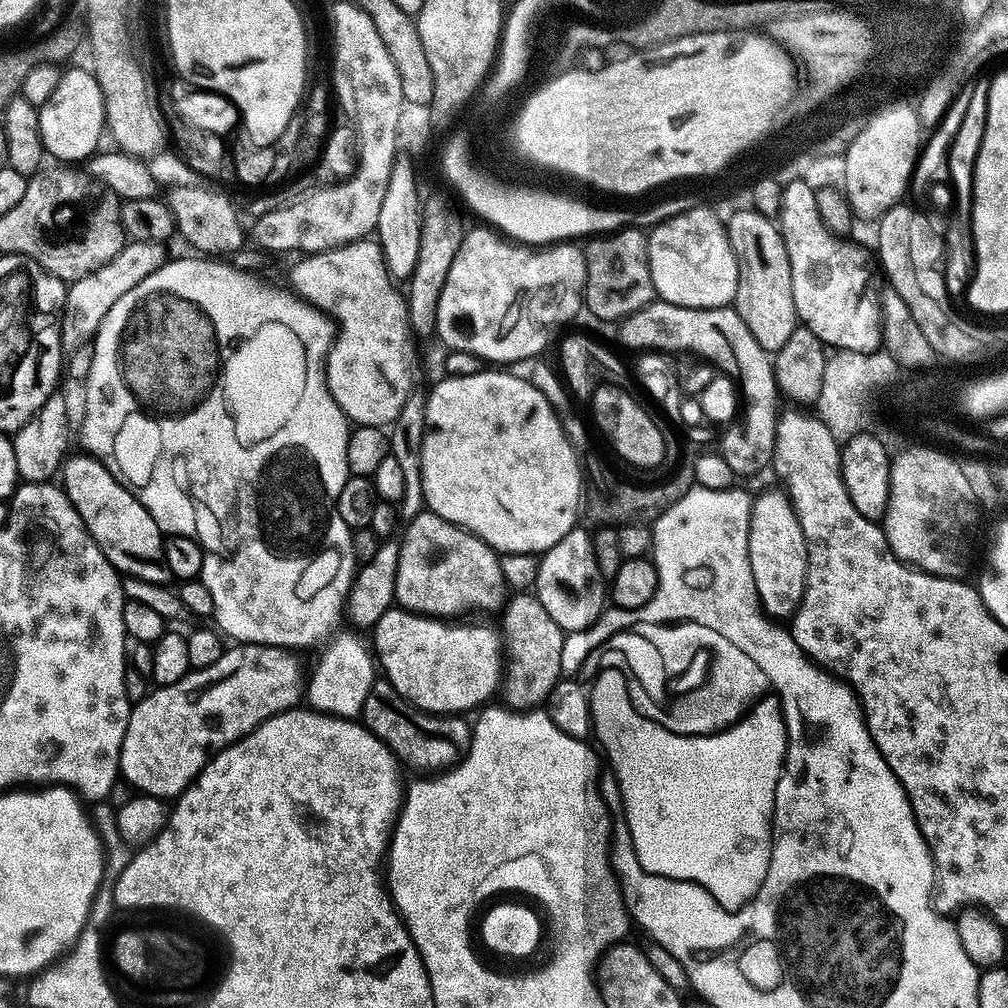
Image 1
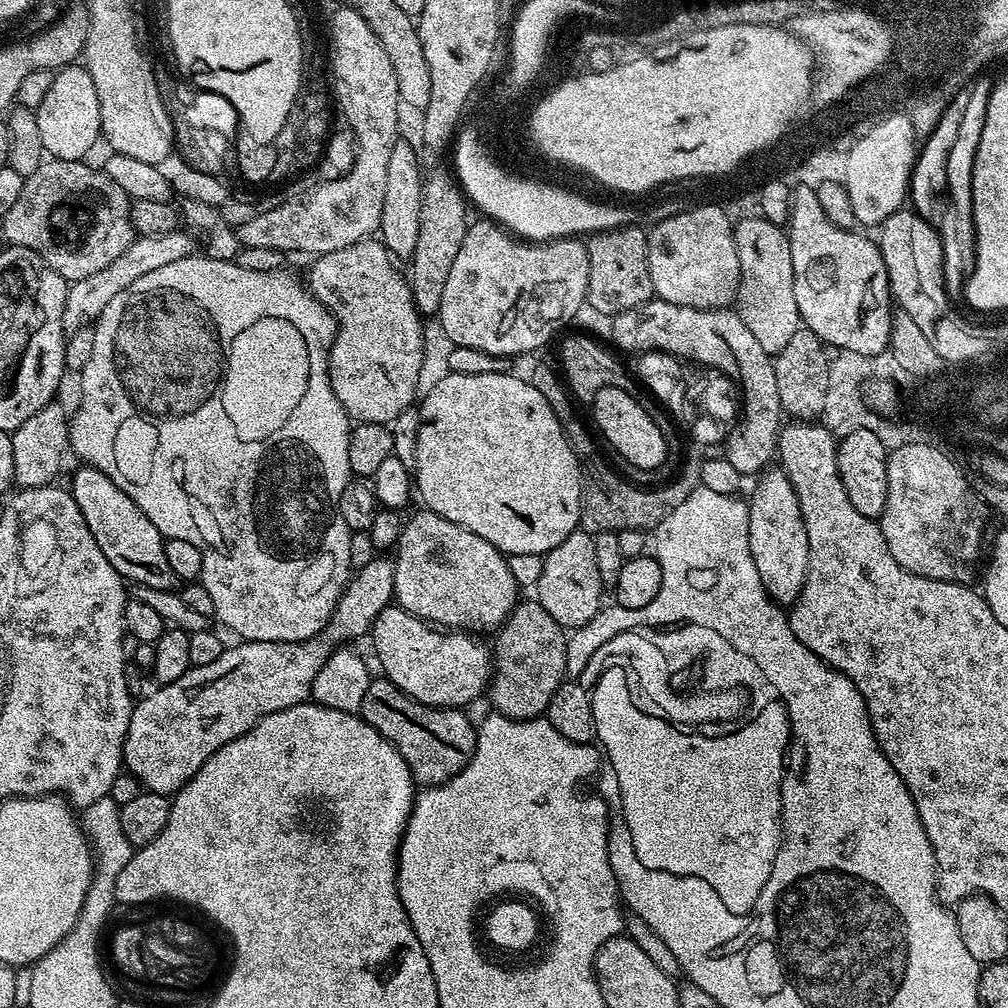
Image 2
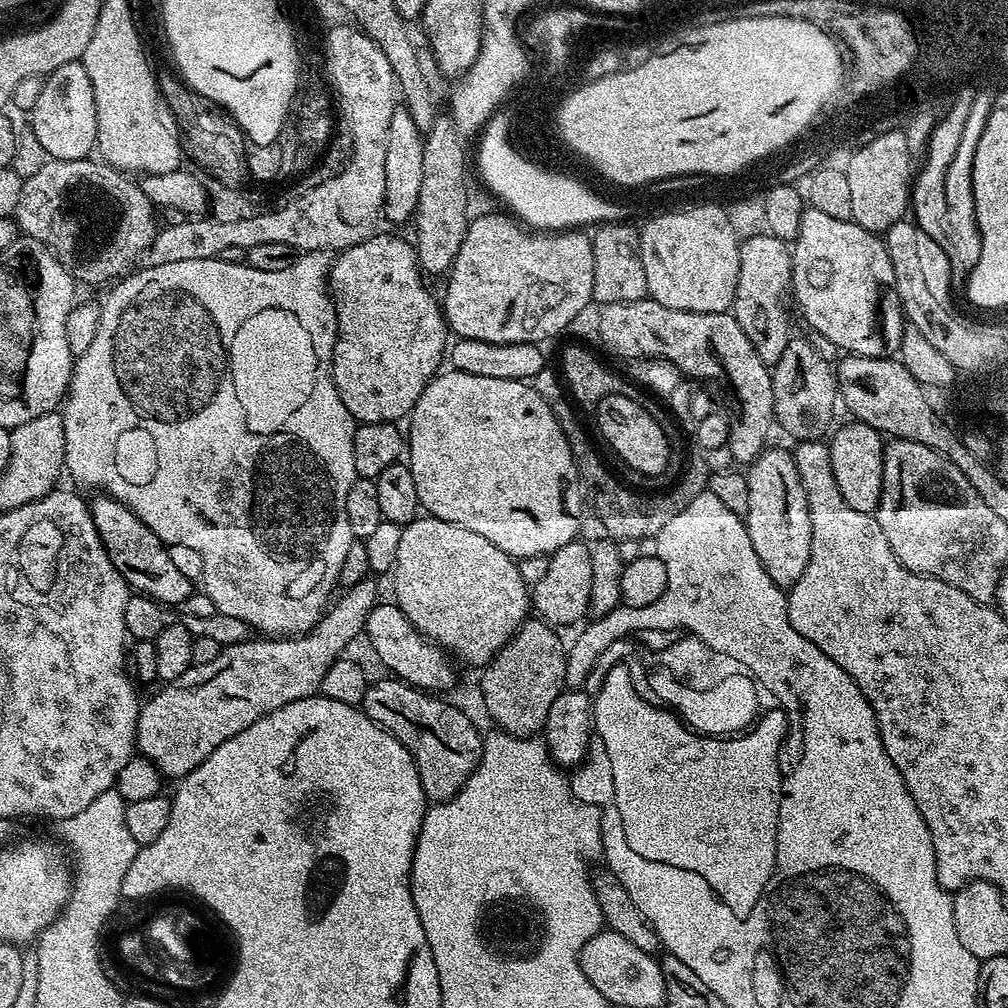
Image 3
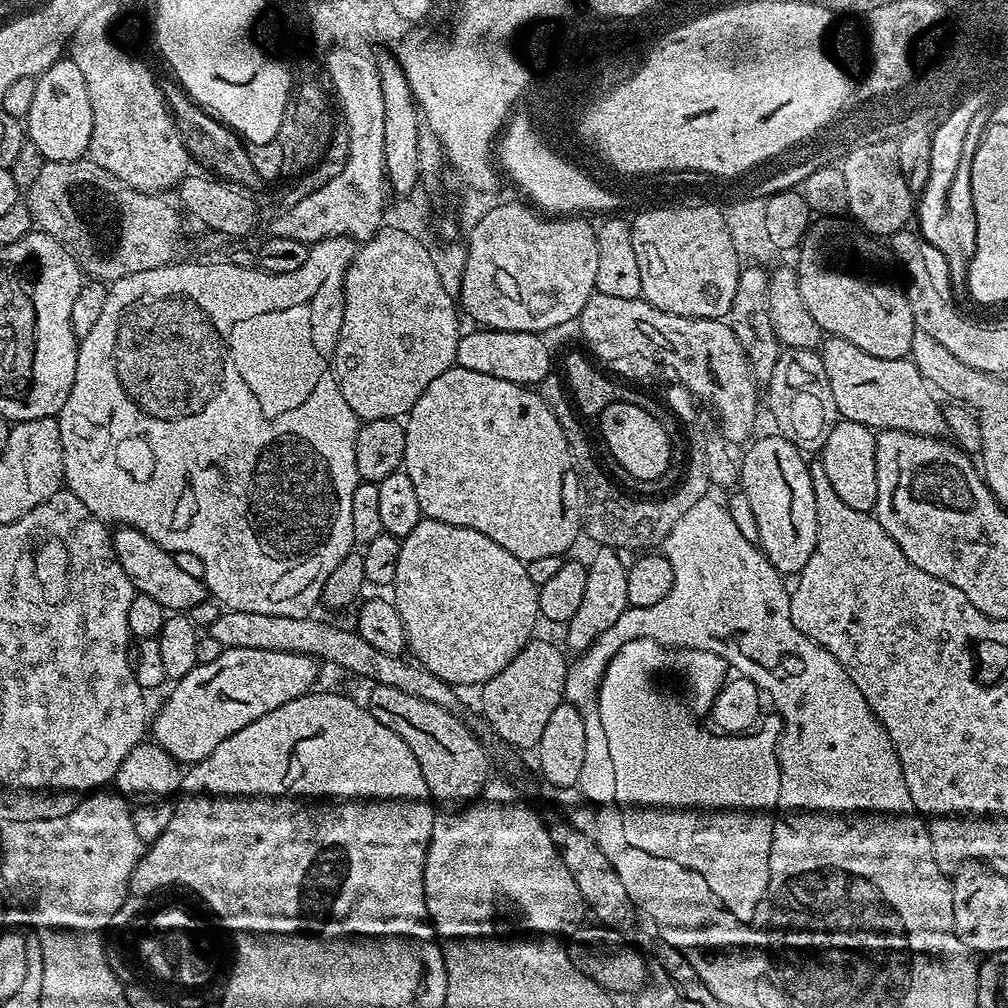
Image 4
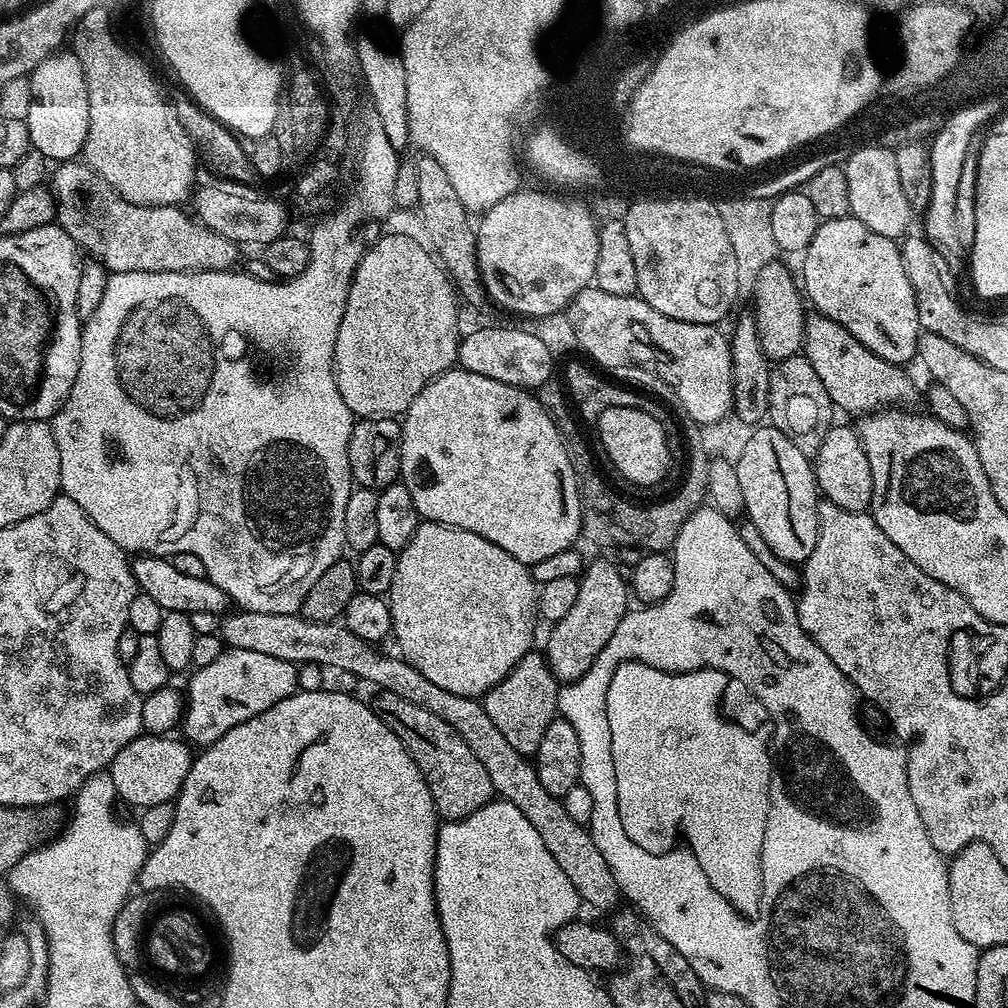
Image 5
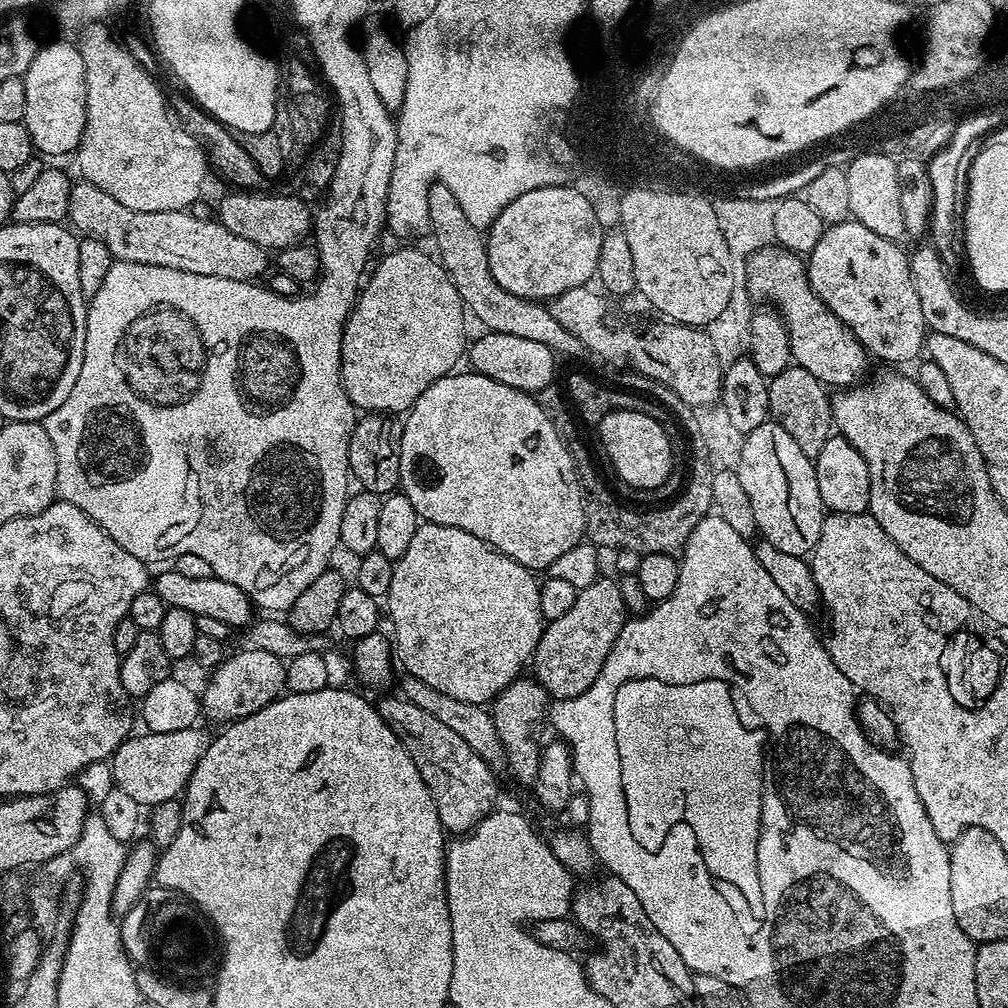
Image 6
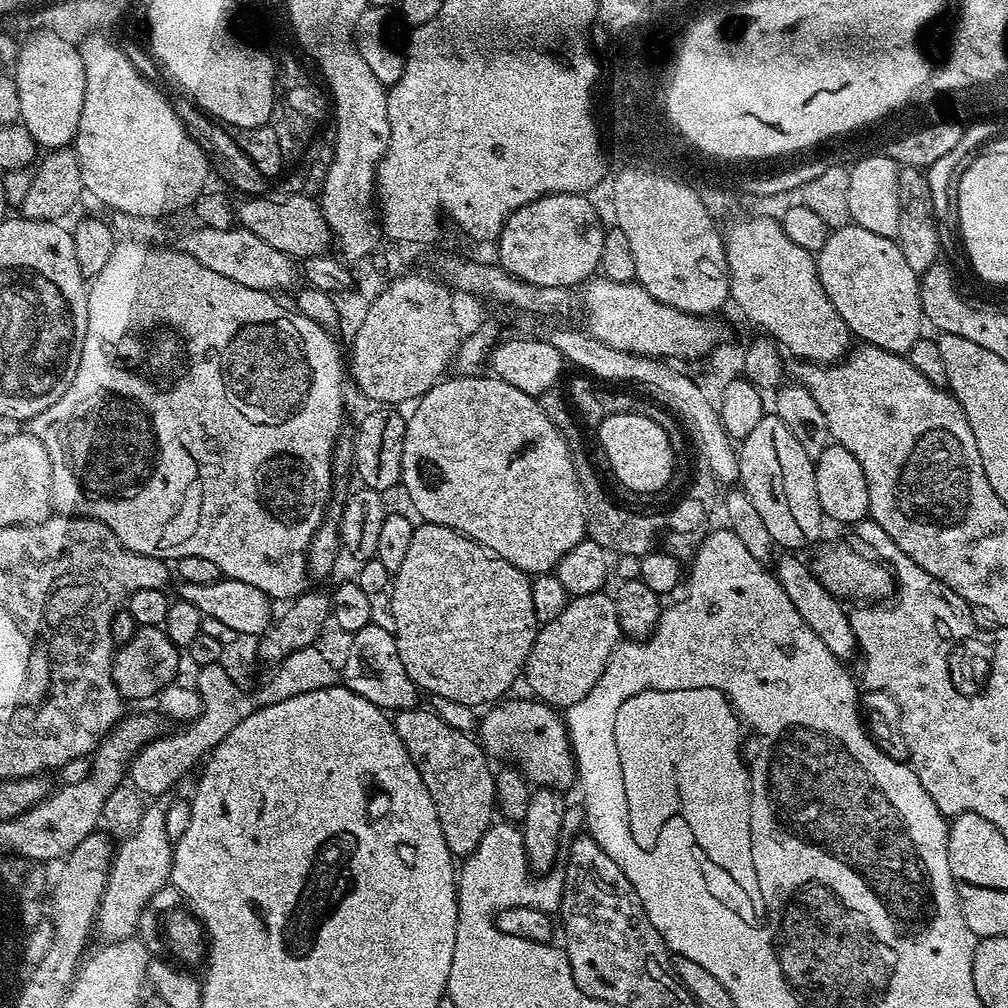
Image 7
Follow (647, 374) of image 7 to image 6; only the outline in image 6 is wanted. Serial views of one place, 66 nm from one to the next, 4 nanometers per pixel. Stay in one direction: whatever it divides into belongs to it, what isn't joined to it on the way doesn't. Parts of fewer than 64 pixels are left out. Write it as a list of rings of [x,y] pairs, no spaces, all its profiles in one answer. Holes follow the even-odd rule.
[[[433,183],[428,190],[427,196],[427,214],[428,224],[431,236],[434,236],[438,258],[447,270],[448,276],[454,282],[455,289],[458,290],[460,300],[463,301],[467,311],[483,325],[482,328],[490,332],[500,334],[511,334],[516,338],[533,339],[534,342],[539,342],[554,352],[559,357],[570,356],[578,358],[585,355],[586,349],[578,338],[568,330],[563,329],[561,325],[553,317],[551,317],[548,308],[537,301],[520,299],[508,291],[502,290],[500,286],[493,280],[493,275],[490,274],[488,247],[487,241],[481,232],[481,229],[476,228],[468,218],[465,211],[458,204],[458,200],[450,189],[445,184]]]

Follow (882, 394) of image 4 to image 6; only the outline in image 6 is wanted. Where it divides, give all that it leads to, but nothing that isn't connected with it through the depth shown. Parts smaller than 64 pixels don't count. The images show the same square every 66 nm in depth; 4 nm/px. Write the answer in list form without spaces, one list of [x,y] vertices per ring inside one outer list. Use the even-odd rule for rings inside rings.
[[[769,246],[747,257],[746,278],[753,301],[765,300],[778,313],[782,327],[788,334],[795,367],[810,370],[820,383],[836,390],[851,388],[865,379],[870,354],[858,338],[818,298],[808,281],[805,261],[795,252],[785,252],[779,246]]]

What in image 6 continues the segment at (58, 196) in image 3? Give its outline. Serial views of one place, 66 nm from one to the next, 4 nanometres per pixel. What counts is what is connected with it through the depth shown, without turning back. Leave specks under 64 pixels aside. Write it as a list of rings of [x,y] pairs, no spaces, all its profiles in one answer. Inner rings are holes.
[[[87,182],[73,183],[70,194],[70,206],[68,207],[67,219],[72,220],[71,227],[77,233],[84,236],[92,236],[110,250],[110,254],[116,260],[126,262],[138,262],[150,266],[166,266],[189,272],[190,274],[202,274],[203,276],[217,276],[218,278],[230,278],[231,280],[255,281],[256,276],[263,277],[269,271],[269,253],[263,248],[250,242],[247,238],[240,238],[232,234],[219,220],[203,220],[192,215],[191,211],[182,212],[143,212],[142,210],[130,210],[118,202],[118,198],[110,198],[106,190],[98,190],[98,186]]]

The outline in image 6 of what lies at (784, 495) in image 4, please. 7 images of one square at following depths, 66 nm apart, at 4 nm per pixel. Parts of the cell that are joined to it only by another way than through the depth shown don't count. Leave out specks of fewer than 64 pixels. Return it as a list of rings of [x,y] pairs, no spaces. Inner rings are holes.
[[[769,422],[758,426],[758,430],[747,433],[746,443],[742,446],[741,460],[735,472],[741,479],[747,497],[750,498],[757,533],[786,554],[807,557],[822,534],[826,515],[822,494],[818,494],[818,478],[813,457],[802,454],[798,442],[794,442],[794,438],[790,438],[790,434],[786,434],[780,424]]]

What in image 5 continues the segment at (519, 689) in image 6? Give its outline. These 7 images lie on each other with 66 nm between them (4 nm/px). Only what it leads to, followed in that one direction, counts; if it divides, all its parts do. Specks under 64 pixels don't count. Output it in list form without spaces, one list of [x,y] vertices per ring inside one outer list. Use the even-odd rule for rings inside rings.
[[[533,650],[526,653],[520,661],[494,686],[484,693],[482,703],[491,721],[498,726],[499,733],[514,746],[518,754],[532,758],[535,757],[539,744],[542,743],[542,734],[546,734],[546,726],[557,719],[556,703],[560,688],[556,675],[550,670],[547,655],[538,654]]]

